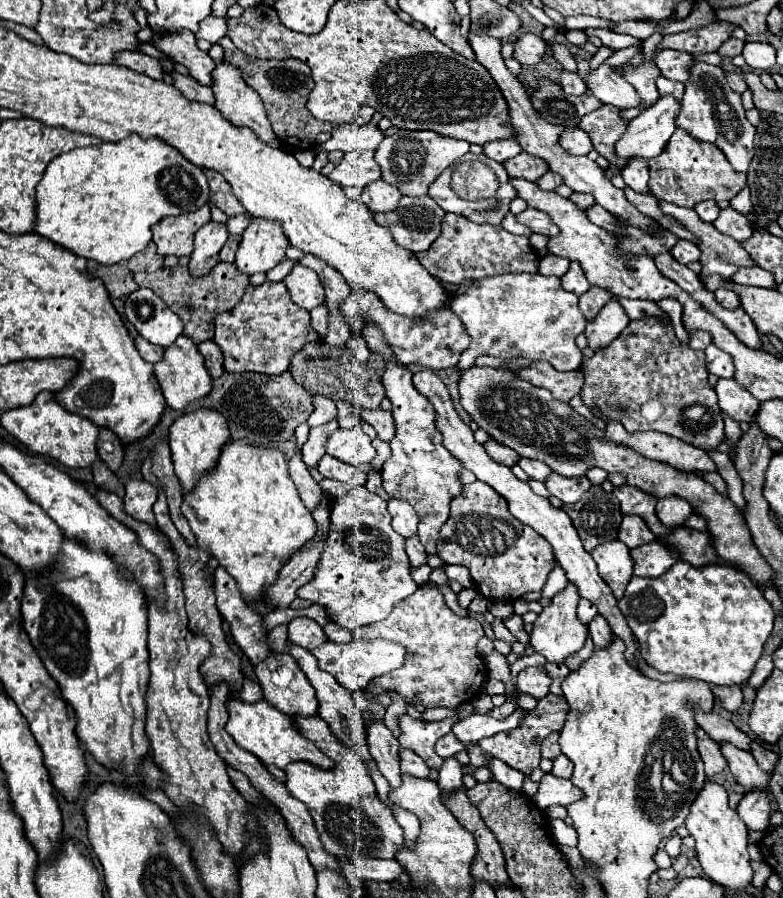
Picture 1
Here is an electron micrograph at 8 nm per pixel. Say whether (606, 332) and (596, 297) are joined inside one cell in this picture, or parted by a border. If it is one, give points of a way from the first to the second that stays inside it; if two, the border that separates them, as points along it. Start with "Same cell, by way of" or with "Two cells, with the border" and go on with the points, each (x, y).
Two cells, with the border (587, 321), (593, 321), (593, 318), (600, 314), (601, 308), (607, 302), (610, 302), (612, 297)

